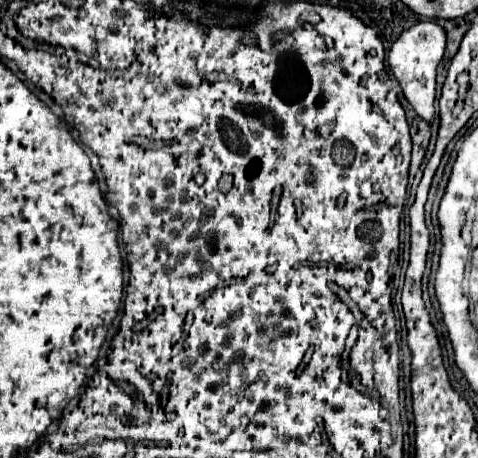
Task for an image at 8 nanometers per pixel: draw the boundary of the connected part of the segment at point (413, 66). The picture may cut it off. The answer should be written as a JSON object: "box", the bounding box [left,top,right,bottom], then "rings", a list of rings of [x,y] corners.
{"box":[388,22,446,122],"rings":[[[418,22],[412,28],[404,30],[394,44],[390,46],[388,52],[388,66],[390,72],[394,74],[396,82],[402,88],[404,98],[410,102],[414,112],[424,120],[432,122],[434,120],[434,96],[436,96],[436,68],[438,62],[444,56],[444,46],[446,46],[446,34],[436,22]]]}

